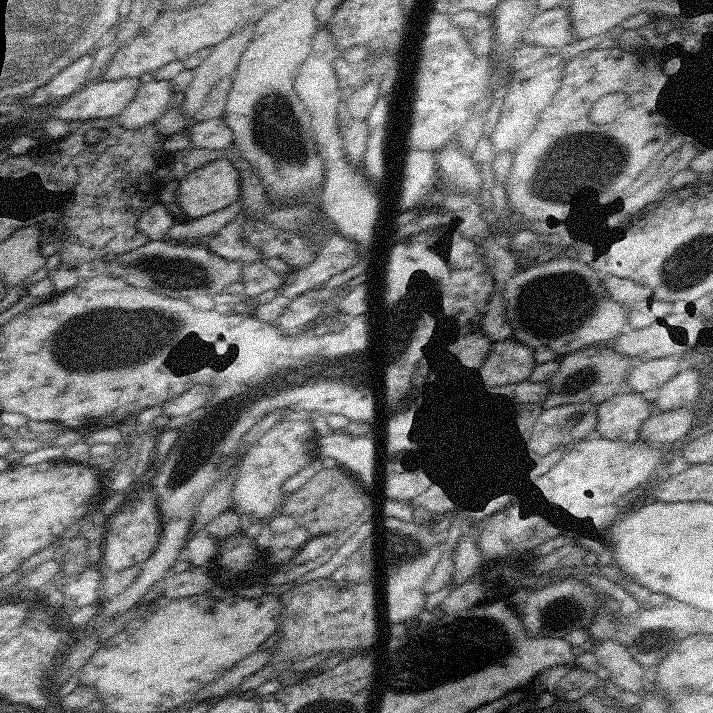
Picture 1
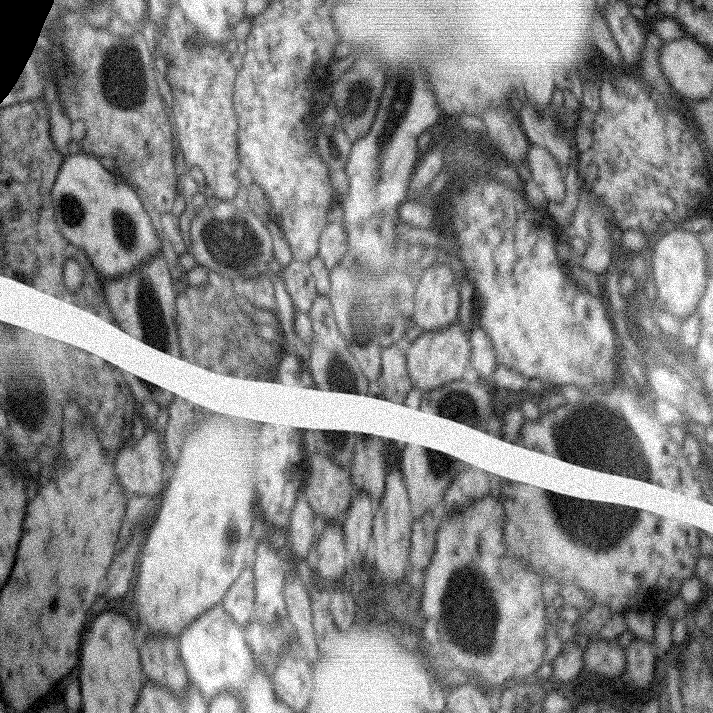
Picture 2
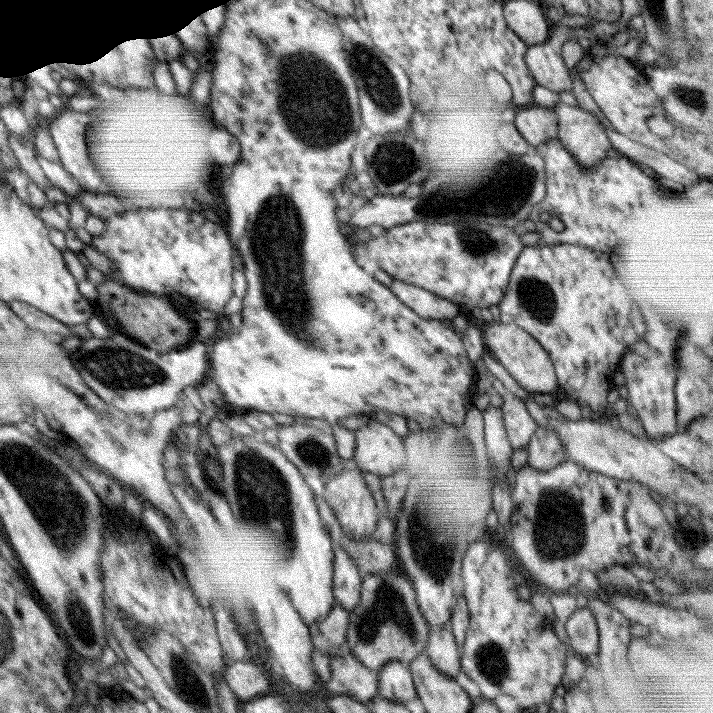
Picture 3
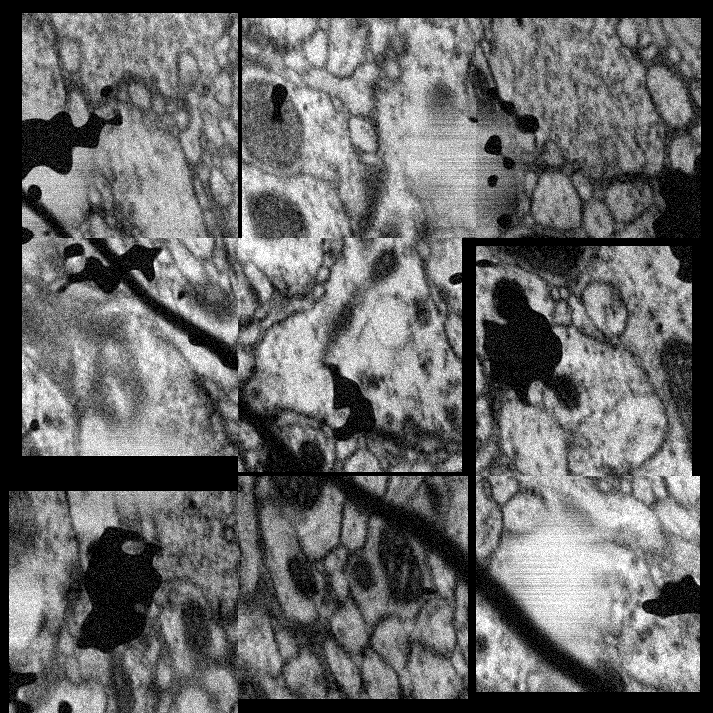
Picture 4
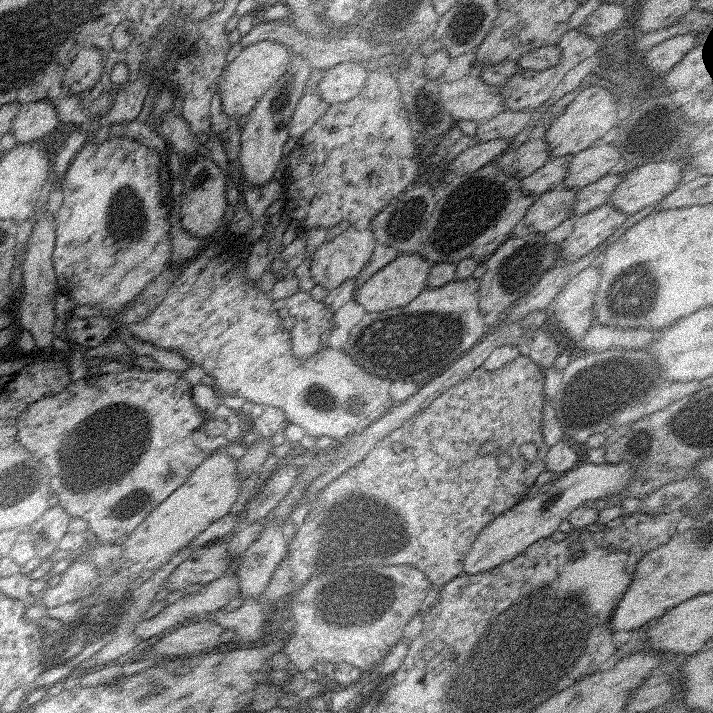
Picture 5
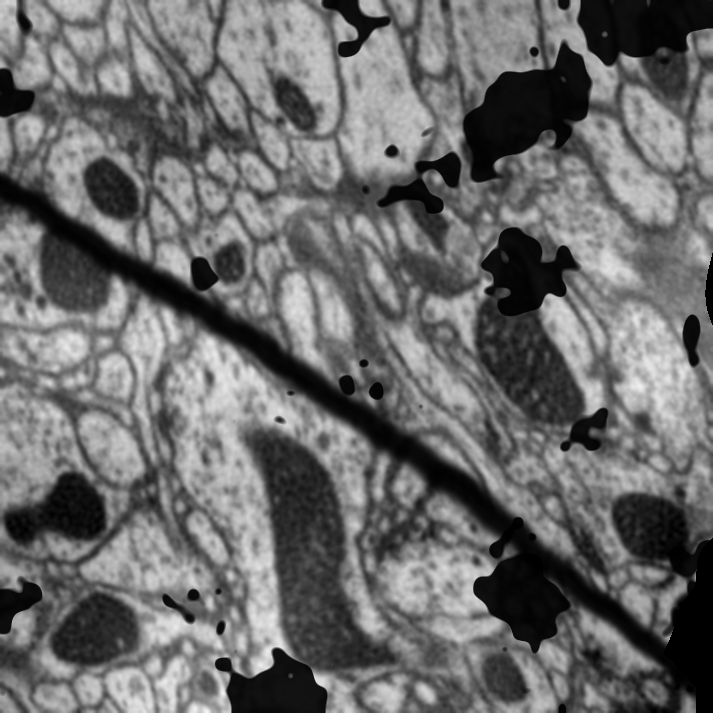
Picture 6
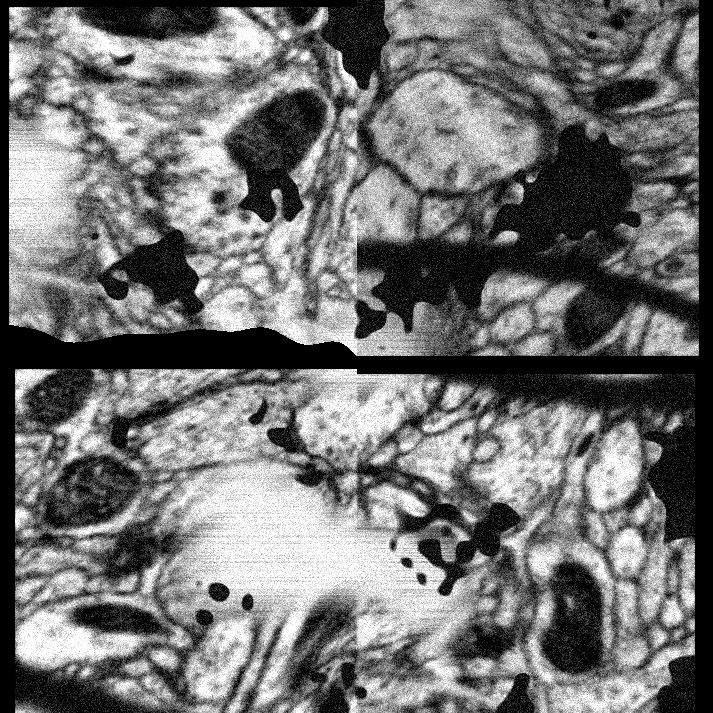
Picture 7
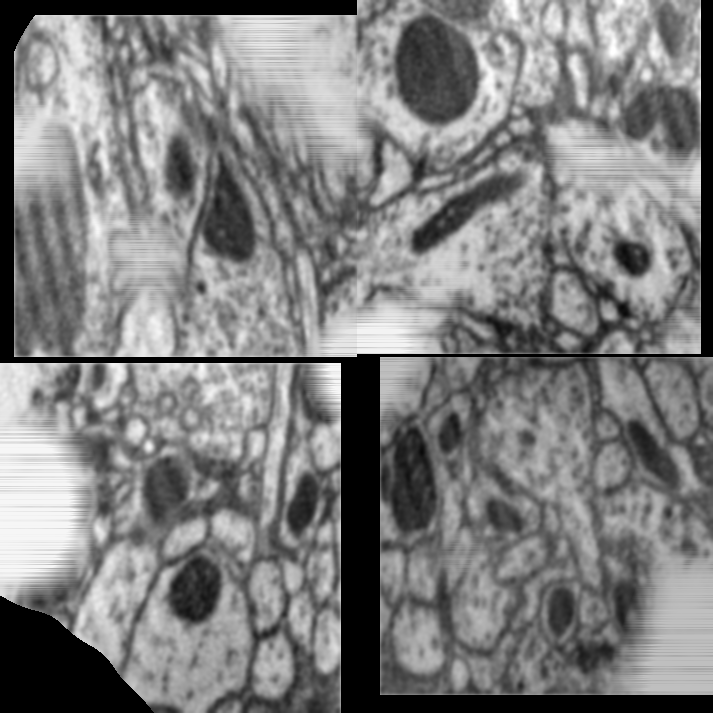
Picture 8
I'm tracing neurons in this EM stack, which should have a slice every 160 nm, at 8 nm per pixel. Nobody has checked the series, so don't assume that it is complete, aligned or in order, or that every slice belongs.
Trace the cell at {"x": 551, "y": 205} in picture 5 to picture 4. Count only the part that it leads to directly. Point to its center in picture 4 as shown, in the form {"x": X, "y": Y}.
{"x": 346, "y": 625}

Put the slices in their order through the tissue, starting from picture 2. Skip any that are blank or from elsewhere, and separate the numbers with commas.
2, 7, 1, 6, 3, 4, 8, 5

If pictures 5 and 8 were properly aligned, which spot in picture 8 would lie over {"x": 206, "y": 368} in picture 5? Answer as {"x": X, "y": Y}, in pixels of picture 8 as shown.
{"x": 419, "y": 196}

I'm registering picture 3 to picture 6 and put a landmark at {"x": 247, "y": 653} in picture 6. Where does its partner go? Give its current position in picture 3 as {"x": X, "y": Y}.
{"x": 343, "y": 208}

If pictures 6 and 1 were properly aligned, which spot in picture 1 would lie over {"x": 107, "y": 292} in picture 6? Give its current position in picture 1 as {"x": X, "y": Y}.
{"x": 552, "y": 196}

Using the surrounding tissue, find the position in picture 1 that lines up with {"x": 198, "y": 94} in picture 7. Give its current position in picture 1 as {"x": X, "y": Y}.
{"x": 653, "y": 197}

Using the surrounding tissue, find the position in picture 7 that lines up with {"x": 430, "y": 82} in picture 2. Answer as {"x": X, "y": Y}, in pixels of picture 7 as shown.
{"x": 208, "y": 666}

